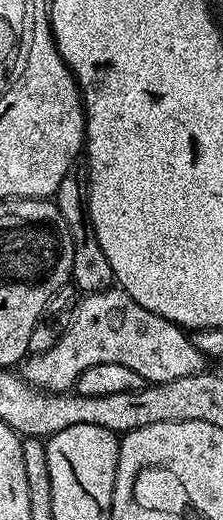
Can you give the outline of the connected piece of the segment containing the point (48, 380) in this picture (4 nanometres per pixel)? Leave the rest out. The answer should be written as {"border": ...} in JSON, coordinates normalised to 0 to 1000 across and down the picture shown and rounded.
{"border":[[[507,552],[363,569],[278,652],[224,675],[139,681],[103,696],[99,723],[157,748],[296,756],[336,750],[368,713],[439,698],[547,698],[547,706],[619,713],[646,735],[695,737],[892,717],[919,708],[915,694],[857,646],[803,625],[771,625],[726,606],[691,606],[691,598],[655,598],[637,583],[601,583],[552,556]]]}

